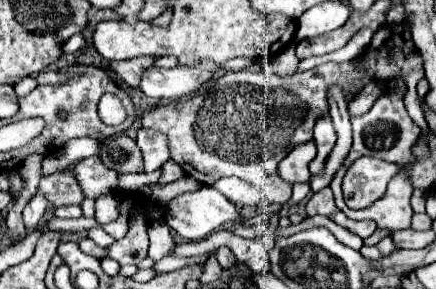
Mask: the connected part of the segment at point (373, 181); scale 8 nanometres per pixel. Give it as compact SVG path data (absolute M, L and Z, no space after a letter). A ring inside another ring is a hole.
M363 156L357 159L343 177L343 196L349 209L369 207L385 195L389 179L399 171L397 165L377 158Z

